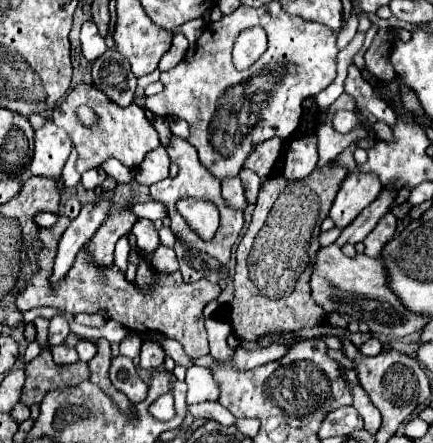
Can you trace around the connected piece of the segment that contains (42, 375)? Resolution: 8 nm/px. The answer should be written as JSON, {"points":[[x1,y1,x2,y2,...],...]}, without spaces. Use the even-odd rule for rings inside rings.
{"points":[[37,317,33,323,35,325,37,334,36,341,42,344,42,354,39,354,34,360,26,364,24,372,26,372,26,384,22,388,22,396,20,400,26,404,26,406,32,406,32,404,40,404,44,394,50,392,50,390,60,390,60,388,70,388,70,386,78,386,80,382,88,380,90,378,90,370,84,362,76,362,71,365,58,365,54,364,54,360,50,358,50,348,48,348,48,322,40,322,40,318]]}

